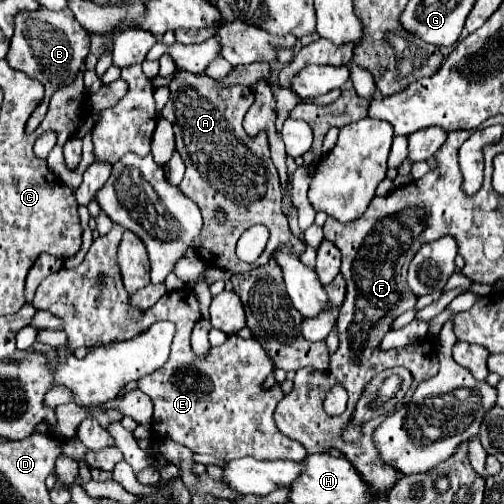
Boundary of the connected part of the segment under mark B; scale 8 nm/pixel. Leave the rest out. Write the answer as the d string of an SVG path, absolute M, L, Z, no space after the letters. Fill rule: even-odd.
M36 9L36 11L22 11L16 15L16 29L10 39L10 51L6 55L6 61L12 69L22 71L28 77L32 77L44 85L44 99L26 123L28 133L32 133L44 119L50 97L60 87L74 83L74 79L88 55L88 49L90 49L90 37L88 37L86 29L74 19L74 13L70 9L62 9L62 11Z

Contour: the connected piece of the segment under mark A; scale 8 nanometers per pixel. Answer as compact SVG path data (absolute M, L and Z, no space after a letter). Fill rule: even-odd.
M178 71L170 83L170 99L162 109L162 117L166 115L174 127L176 151L186 165L186 175L178 189L200 207L204 219L202 231L194 239L192 247L208 267L230 269L232 273L252 271L258 265L264 265L262 261L268 261L280 245L300 243L288 229L288 221L282 211L282 189L266 187L268 183L280 185L276 167L270 161L268 137L264 131L258 131L256 137L248 137L242 127L244 115L252 103L254 93L250 87L236 85L230 89L220 89L218 83L206 75ZM218 209L226 215L224 223L216 221ZM256 223L270 229L270 241L260 259L254 263L244 263L236 257L236 241Z

